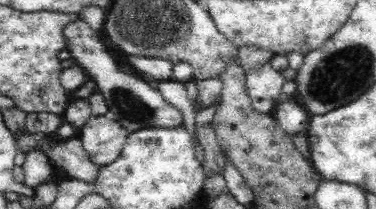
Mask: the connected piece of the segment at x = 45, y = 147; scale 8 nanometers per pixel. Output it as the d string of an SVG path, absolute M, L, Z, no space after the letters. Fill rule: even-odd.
M29 132L17 134L17 148L25 155L36 146L52 161L54 167L62 167L70 179L85 183L96 182L100 167L95 165L84 151L78 137L71 137L63 143L58 143L49 136L36 136Z

